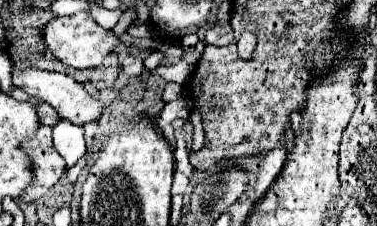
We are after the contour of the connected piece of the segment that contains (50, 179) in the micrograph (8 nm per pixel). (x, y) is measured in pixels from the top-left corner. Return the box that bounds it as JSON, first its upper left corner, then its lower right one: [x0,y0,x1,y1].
[21,125,65,203]

